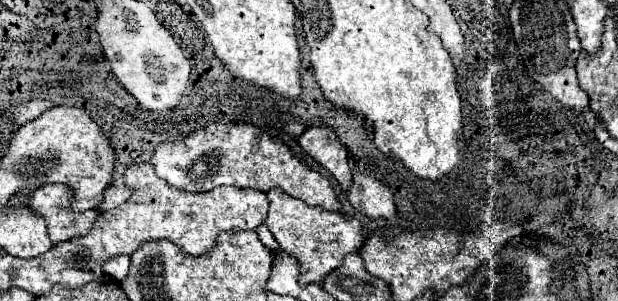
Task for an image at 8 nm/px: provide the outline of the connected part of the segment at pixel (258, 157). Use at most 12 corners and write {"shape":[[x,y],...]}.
{"shape":[[252,124],[158,144],[172,188],[282,188],[340,210],[328,178]]}

